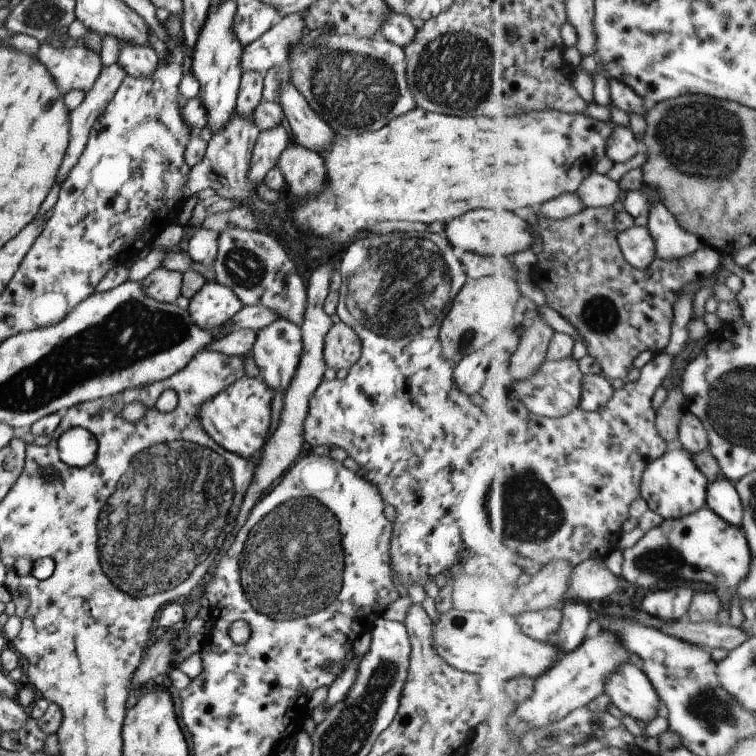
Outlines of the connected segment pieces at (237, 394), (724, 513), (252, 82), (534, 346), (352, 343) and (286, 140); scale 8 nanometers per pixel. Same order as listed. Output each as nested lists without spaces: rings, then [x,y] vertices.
[[[244,377],[236,380],[198,410],[198,420],[204,432],[220,444],[224,450],[242,458],[253,458],[264,448],[270,431],[274,390],[260,377]]]
[[[721,477],[709,486],[709,504],[724,520],[742,526],[744,522],[744,503],[737,485],[730,482],[730,478]]]
[[[246,70],[241,74],[241,83],[237,96],[236,114],[244,120],[252,118],[255,108],[260,104],[263,90],[263,76],[261,72]]]
[[[538,318],[534,326],[526,329],[518,352],[510,357],[508,363],[514,382],[532,378],[549,361],[549,350],[556,335],[554,326],[544,318]]]
[[[334,323],[324,338],[324,360],[327,368],[349,370],[362,354],[362,342],[358,334],[347,324]]]
[[[282,123],[266,132],[261,132],[255,142],[248,178],[255,187],[262,182],[271,168],[277,166],[280,154],[292,143],[291,134],[285,123]]]

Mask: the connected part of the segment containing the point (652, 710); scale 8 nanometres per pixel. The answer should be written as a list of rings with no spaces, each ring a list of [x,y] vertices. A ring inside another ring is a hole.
[[[622,664],[608,680],[608,694],[625,714],[639,721],[642,726],[650,724],[667,711],[659,690],[645,669],[634,664]]]

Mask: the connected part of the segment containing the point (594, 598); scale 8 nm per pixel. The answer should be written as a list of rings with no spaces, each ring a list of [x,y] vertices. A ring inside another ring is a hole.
[[[594,558],[577,565],[572,574],[572,584],[568,590],[569,598],[580,598],[588,603],[607,601],[618,588],[623,576],[616,576],[604,558]]]

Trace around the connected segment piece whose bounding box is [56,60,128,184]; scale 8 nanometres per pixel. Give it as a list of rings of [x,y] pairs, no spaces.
[[[118,60],[109,66],[103,66],[94,86],[85,92],[82,103],[78,108],[70,111],[70,142],[56,175],[58,184],[66,180],[66,176],[78,162],[86,146],[90,130],[94,126],[94,121],[98,120],[106,106],[110,104],[126,76],[128,74],[118,64]]]

